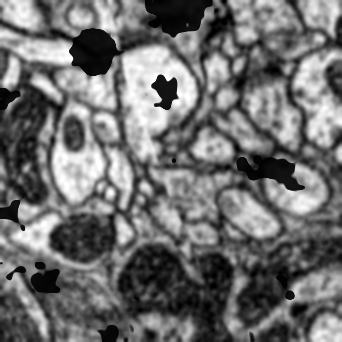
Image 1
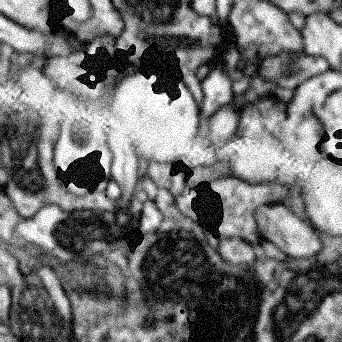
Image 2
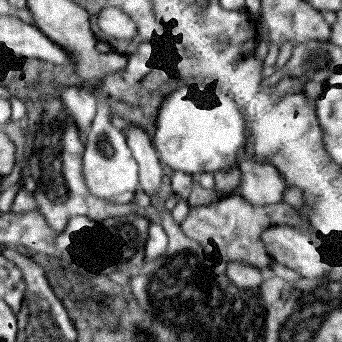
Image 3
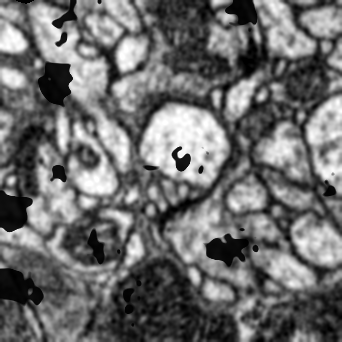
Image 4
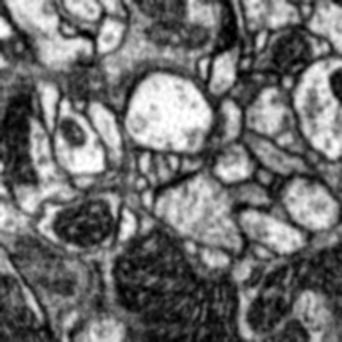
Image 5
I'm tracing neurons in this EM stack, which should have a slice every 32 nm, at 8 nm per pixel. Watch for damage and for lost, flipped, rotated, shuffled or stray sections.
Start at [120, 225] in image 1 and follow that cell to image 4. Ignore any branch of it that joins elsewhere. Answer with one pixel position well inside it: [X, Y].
[134, 253]

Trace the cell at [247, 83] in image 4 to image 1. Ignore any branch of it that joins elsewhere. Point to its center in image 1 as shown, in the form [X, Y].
[217, 67]

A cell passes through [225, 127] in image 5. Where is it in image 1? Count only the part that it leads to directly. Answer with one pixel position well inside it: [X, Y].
[229, 95]

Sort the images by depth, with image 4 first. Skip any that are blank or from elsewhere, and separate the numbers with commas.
4, 5, 3, 2, 1

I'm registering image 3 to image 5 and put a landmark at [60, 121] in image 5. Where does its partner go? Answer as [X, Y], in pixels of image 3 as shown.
[94, 138]

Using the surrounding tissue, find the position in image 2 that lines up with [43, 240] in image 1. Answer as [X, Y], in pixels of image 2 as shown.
[43, 234]

